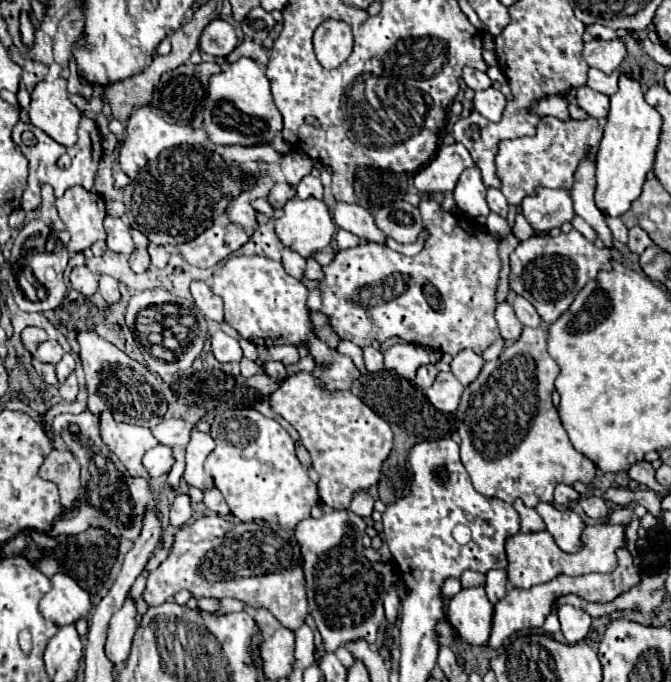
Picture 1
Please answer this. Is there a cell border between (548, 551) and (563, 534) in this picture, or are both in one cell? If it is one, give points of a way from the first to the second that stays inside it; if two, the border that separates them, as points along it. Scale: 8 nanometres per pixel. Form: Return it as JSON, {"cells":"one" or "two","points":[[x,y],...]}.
{"cells":"two","points":[[546,530],[553,536],[554,542],[563,551],[576,553],[580,549],[580,536],[584,526]]}

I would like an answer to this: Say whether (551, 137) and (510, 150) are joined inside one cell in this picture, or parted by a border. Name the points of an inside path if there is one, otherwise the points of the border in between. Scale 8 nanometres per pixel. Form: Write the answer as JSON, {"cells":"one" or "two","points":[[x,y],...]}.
{"cells":"one","points":[[530,147]]}

